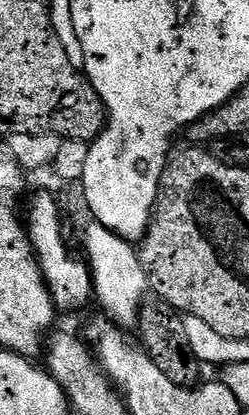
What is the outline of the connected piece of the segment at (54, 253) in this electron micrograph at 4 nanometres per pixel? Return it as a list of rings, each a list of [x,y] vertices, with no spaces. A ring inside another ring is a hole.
[[[39,196],[31,204],[31,220],[29,216],[29,235],[31,244],[35,247],[35,255],[39,258],[39,269],[43,271],[43,279],[47,282],[47,288],[51,291],[51,301],[60,313],[79,312],[87,303],[93,300],[93,285],[91,283],[91,269],[86,259],[77,257],[71,253],[67,240],[63,237],[63,224],[59,221],[59,208],[51,196]]]

